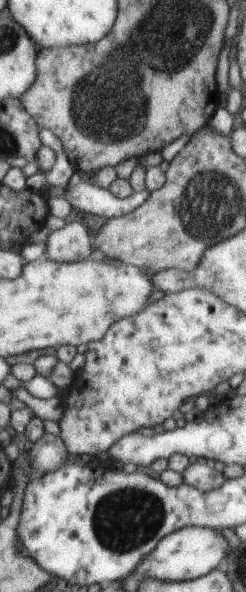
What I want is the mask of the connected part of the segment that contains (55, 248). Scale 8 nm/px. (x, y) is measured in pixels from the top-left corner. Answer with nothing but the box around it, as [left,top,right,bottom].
[44,221,93,263]

